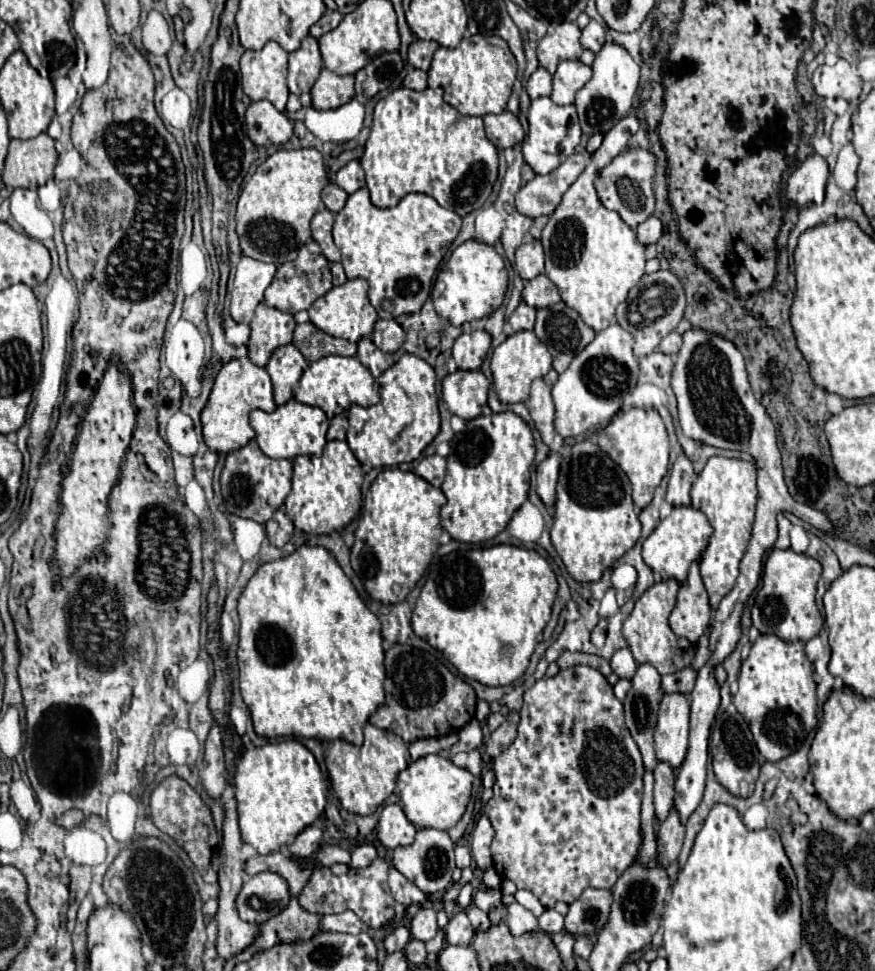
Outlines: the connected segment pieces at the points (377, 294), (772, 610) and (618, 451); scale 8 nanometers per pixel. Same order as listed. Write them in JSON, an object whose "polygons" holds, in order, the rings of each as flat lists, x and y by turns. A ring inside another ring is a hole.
{"polygons":[[[368,188,348,196,346,206,334,218,334,242,342,252,348,280,364,278,370,284,368,298,380,318,398,318,422,308,430,294,432,278,458,236,462,218,442,208,428,194,408,194,394,208,378,208,370,202]],[[774,548,764,564,762,588,758,590,752,606,752,622,762,634,774,634,786,642,802,640,808,642,814,638,822,626,824,618,816,608,816,584,818,584,822,566,818,560,808,558,806,554,796,554,794,550]],[[630,408,628,412,616,416,606,424,604,430,600,430,596,438,598,448,606,452,628,476,632,482,632,498,634,504,642,510,646,504,650,504,656,486,668,472,668,434,664,428,664,422,656,410,644,410,644,408]]]}

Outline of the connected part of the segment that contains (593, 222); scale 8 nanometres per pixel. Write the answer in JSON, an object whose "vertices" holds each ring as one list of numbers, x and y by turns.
{"vertices":[[630,114,604,136,586,170,568,188,560,206,548,218,540,238,546,252,546,276,554,280,564,304,574,308,594,332,600,332,614,322,616,306,626,300,630,288,634,288,644,276,644,246,616,212,602,206,594,190,594,178,598,172,626,148,630,134,636,134,638,128,638,118]]}

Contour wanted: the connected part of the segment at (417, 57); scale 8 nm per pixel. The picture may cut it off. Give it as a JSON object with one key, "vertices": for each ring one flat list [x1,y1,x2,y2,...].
{"vertices":[[414,40,410,44,410,50,408,50,408,62,414,66,414,68,420,68,420,70,428,70,430,68,430,62,432,62,432,56,434,52,440,48,438,42,426,42,426,40]]}

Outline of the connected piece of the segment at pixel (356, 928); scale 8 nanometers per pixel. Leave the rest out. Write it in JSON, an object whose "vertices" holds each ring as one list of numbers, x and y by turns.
{"vertices":[[346,910,342,914,330,914,322,918,322,930,328,932,348,932,348,934,358,934,358,932,368,932,370,926,366,926,354,912]]}

